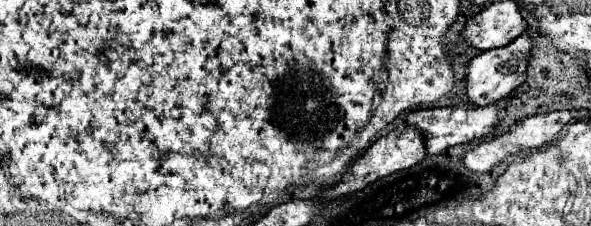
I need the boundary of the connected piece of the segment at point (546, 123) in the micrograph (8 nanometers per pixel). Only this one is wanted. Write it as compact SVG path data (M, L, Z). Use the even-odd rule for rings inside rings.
M554 111L554 113L544 113L544 115L528 117L528 119L520 121L520 123L516 123L510 131L506 131L506 133L502 133L502 135L496 135L494 139L484 141L484 143L472 147L470 151L466 151L464 157L462 157L462 161L464 161L464 165L478 165L478 173L490 171L496 163L500 163L504 157L508 157L508 155L512 155L512 153L544 147L546 143L550 143L550 141L560 133L560 129L562 129L566 123L568 123L566 111ZM560 115L564 115L562 121L560 121Z

